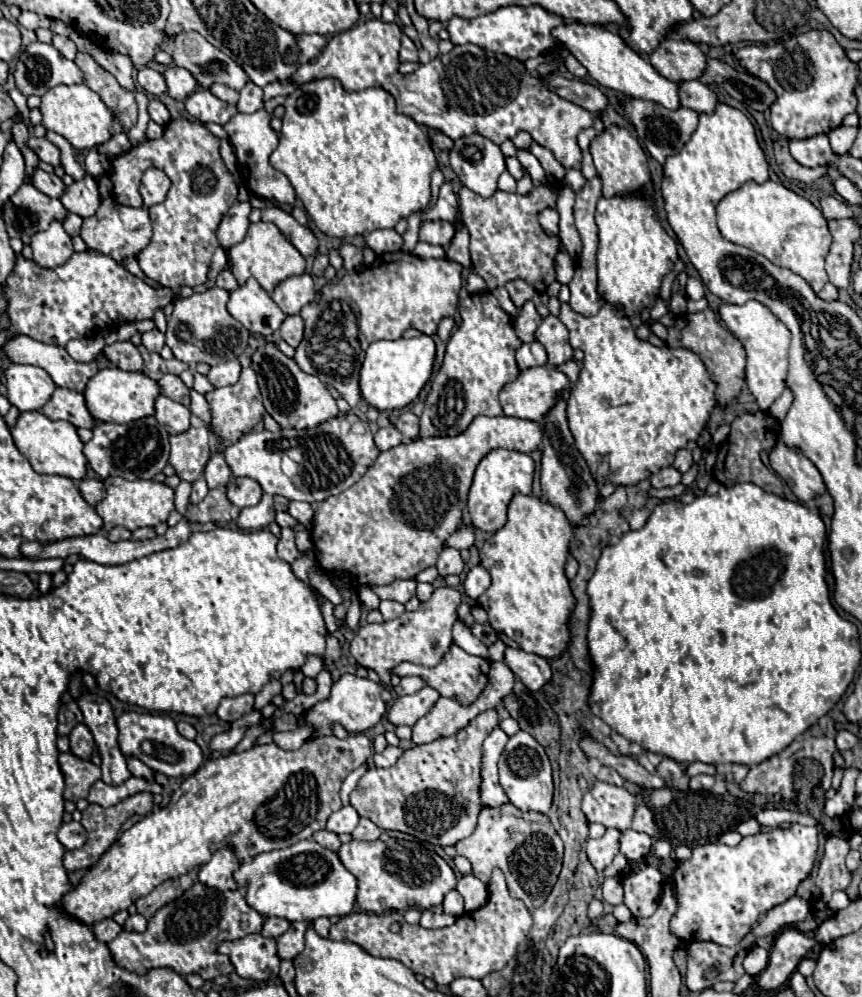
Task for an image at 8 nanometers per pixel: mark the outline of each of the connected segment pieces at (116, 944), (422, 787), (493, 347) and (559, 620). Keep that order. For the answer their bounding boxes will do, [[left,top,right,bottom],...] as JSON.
[[107,882,263,980],[349,710,499,846],[421,292,523,438],[477,494,575,658]]

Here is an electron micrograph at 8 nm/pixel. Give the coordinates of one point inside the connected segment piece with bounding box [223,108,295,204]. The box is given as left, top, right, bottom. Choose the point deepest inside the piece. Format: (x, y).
(253, 139)

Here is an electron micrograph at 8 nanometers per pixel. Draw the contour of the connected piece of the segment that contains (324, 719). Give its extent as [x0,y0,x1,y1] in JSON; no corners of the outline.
[305,674,387,738]

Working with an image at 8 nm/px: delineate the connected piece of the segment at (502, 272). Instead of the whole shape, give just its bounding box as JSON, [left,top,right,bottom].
[459,178,559,292]

